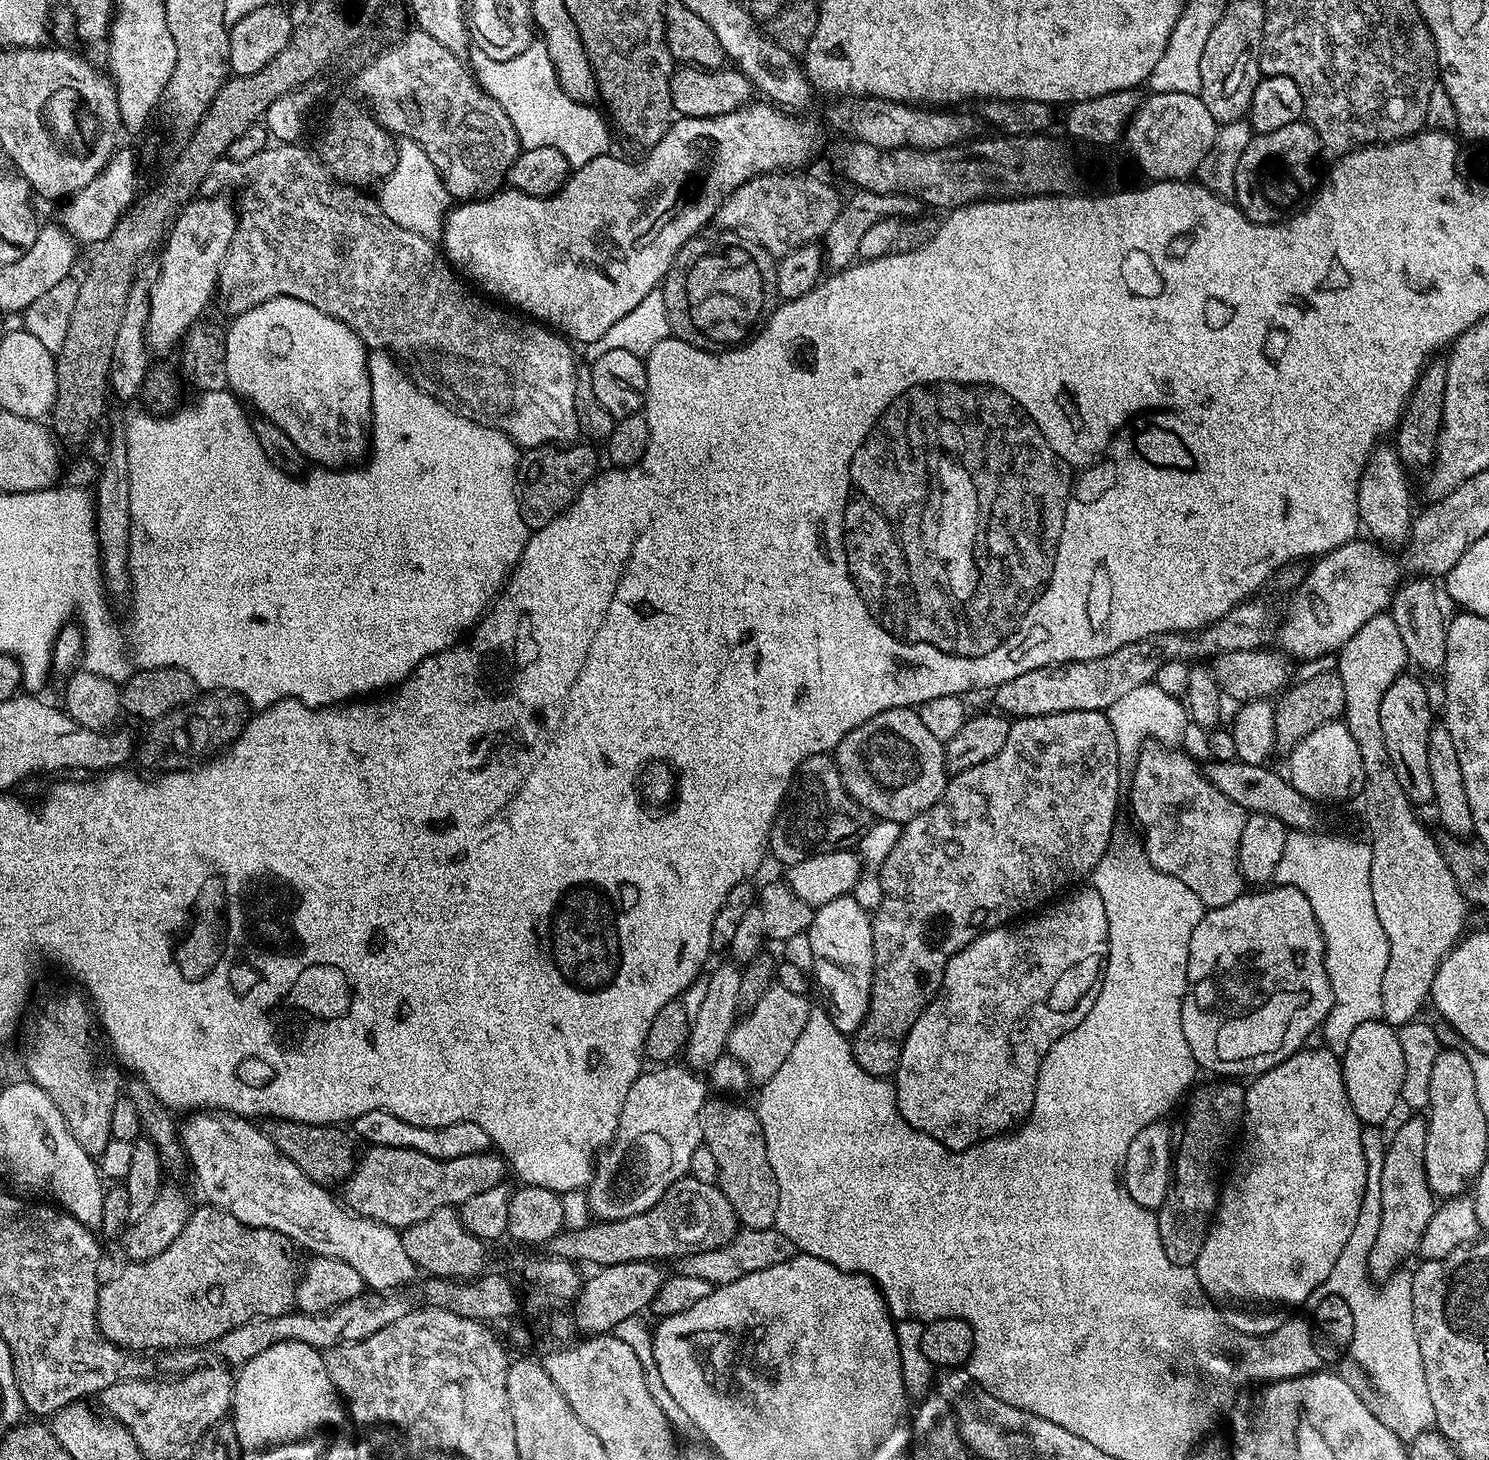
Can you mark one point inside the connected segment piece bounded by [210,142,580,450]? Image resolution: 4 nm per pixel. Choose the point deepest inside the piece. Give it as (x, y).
(300, 233)

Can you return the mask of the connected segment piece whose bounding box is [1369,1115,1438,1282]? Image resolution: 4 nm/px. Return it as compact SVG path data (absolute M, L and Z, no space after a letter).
M1423 1115L1410 1117L1387 1141L1382 1169L1381 1226L1369 1256L1371 1279L1376 1282L1386 1281L1407 1256L1415 1257L1419 1253L1426 1222L1436 1213L1438 1200L1430 1190L1426 1170L1427 1141L1428 1122Z

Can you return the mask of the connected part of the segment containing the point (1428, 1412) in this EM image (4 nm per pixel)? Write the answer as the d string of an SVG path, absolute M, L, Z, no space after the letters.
M1376 1304L1376 1308L1350 1308L1354 1319L1354 1335L1346 1354L1338 1364L1338 1374L1348 1386L1362 1399L1366 1408L1374 1418L1394 1433L1399 1440L1410 1442L1418 1438L1418 1434L1429 1431L1436 1423L1434 1404L1431 1401L1430 1390L1427 1389L1426 1374L1422 1367L1422 1354L1418 1348L1417 1334L1414 1331L1414 1304L1410 1305L1410 1334L1408 1334L1408 1318L1406 1308L1402 1308L1400 1318L1396 1308Z

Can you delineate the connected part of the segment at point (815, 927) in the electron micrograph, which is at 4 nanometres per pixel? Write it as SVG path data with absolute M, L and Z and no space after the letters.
M850 894L834 898L834 902L826 902L821 908L815 909L806 939L813 958L824 963L814 965L810 972L814 977L815 987L817 984L825 992L823 1003L830 1022L834 1022L834 1026L838 1026L842 1033L855 1034L866 1018L872 993L874 946L869 909L858 906L858 902Z

